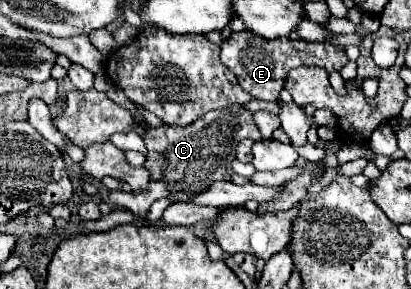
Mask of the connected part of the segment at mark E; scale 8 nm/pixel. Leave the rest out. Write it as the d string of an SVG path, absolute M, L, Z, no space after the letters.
M246 31L230 33L230 37L224 39L220 59L236 75L242 89L248 91L254 99L262 99L262 101L276 101L278 99L278 93L284 87L286 73L294 67L316 65L316 67L322 67L328 73L332 73L332 71L340 71L348 63L344 47L296 41L296 39L290 39L290 37L286 37L286 39L264 39L264 37L246 33Z

